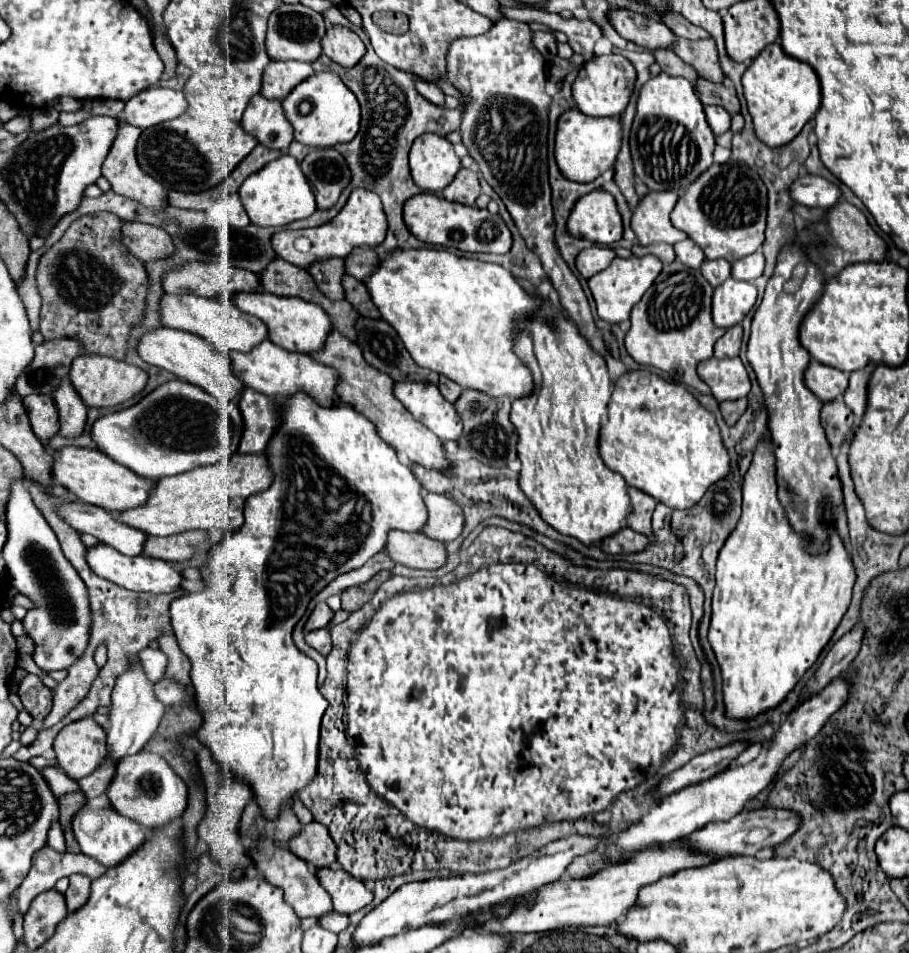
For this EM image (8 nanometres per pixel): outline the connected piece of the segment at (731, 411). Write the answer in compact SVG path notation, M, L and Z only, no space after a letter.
M737 399L737 401L723 401L719 403L719 409L721 409L721 415L725 419L727 425L735 425L735 421L743 415L747 407L747 399Z

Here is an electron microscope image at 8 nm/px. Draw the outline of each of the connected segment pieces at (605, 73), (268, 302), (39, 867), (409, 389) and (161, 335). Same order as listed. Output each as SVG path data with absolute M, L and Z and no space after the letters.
M613 53L599 55L599 57L589 59L581 67L579 77L573 83L573 99L583 113L589 113L593 117L595 115L597 117L619 117L631 99L635 79L637 79L637 71L627 57L613 55Z
M249 291L249 293L235 293L231 301L245 313L255 315L267 325L267 337L275 345L287 349L287 351L297 351L297 353L311 353L323 347L327 333L333 329L331 321L327 319L327 313L319 309L319 305L303 301L299 297L281 297L275 293L267 291Z
M49 845L39 849L33 857L31 871L19 885L19 911L25 913L29 903L39 893L53 889L57 879L69 877L73 873L83 873L91 879L97 879L105 873L105 867L83 853L59 853Z
M397 381L393 387L395 397L411 411L411 415L429 427L439 439L457 439L463 425L449 403L435 385Z
M171 327L151 329L151 331L141 335L139 345L137 345L137 353L149 365L167 369L167 371L175 373L179 379L183 379L187 383L193 383L193 385L199 385L201 389L205 389L211 395L223 393L233 403L239 401L239 393L243 389L243 383L235 375L221 375L223 371L227 371L229 359L225 355L213 351L209 347L209 343L205 339L201 339L199 335L195 335L195 333L179 331L179 329L171 329Z

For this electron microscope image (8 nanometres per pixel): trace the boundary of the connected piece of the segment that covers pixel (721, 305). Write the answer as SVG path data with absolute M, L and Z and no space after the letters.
M727 279L713 293L713 323L729 329L739 325L757 301L757 289L753 283Z

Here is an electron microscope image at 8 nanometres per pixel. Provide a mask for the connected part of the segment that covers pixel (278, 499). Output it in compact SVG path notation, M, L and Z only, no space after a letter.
M295 393L291 397L279 397L275 401L279 403L279 427L273 431L273 435L267 443L267 449L263 453L269 461L269 469L273 475L271 487L247 497L245 509L243 509L245 523L237 531L230 531L233 533L226 534L215 547L211 547L211 551L207 555L207 563L205 563L207 575L203 575L205 587L201 591L195 591L195 593L185 593L171 603L171 627L177 635L179 647L183 649L183 653L191 661L191 681L193 681L193 687L197 693L199 709L203 713L203 725L199 729L199 739L211 749L211 753L215 755L217 761L223 761L223 767L227 773L237 775L239 779L243 779L245 783L249 783L253 787L253 795L257 797L265 817L269 817L269 819L277 817L281 801L289 801L301 789L301 785L307 785L315 777L319 725L321 725L321 717L329 705L327 699L317 689L317 663L295 647L293 637L291 637L293 627L303 617L309 601L323 587L327 587L341 573L359 569L361 565L365 565L365 561L369 557L383 551L389 529L419 531L423 527L423 523L427 521L427 509L425 509L423 499L421 499L421 491L423 491L421 483L415 479L415 475L411 473L411 469L407 465L401 465L395 449L379 437L375 425L371 421L367 421L367 417L359 415L349 403L335 401L335 405L325 407L319 401L315 401L313 397L309 397L307 393Z

